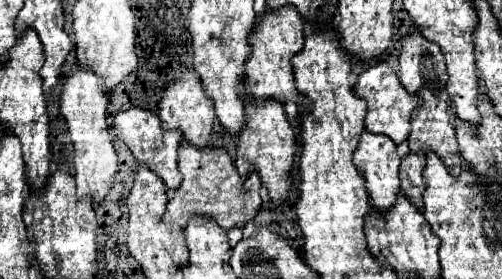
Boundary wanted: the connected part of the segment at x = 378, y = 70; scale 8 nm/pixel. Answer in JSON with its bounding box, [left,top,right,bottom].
[356,59,420,143]

